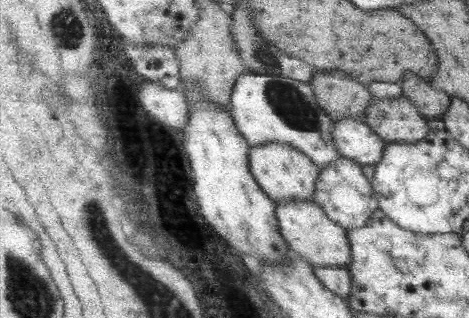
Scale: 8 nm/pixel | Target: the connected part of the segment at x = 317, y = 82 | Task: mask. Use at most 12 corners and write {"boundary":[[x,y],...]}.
{"boundary":[[342,70],[311,80],[332,121],[364,120],[374,99],[368,85]]}

